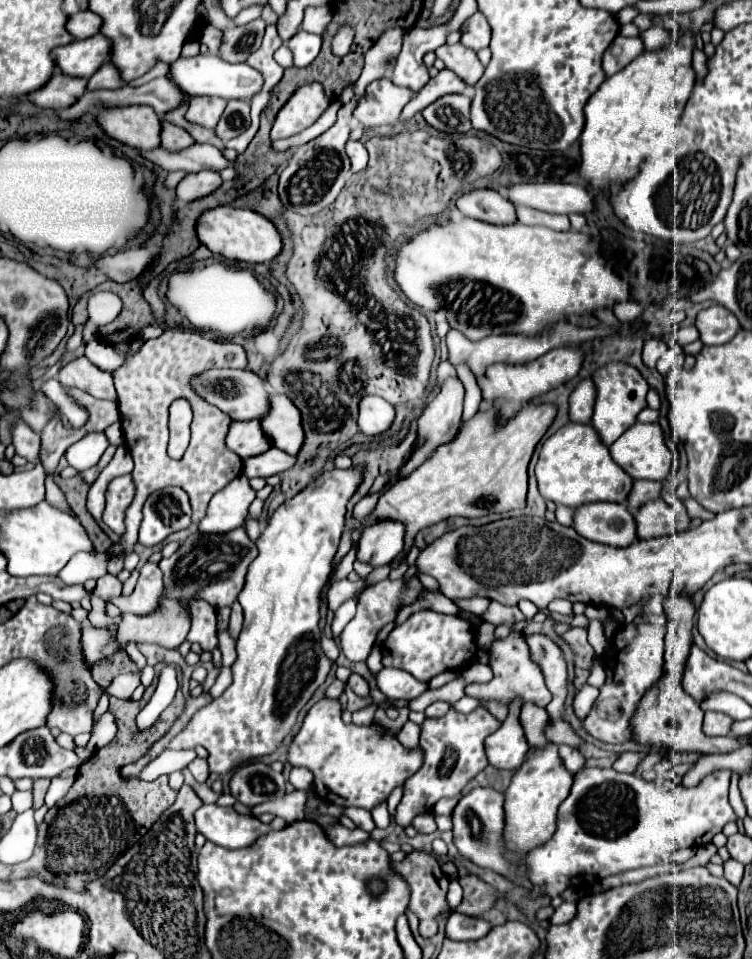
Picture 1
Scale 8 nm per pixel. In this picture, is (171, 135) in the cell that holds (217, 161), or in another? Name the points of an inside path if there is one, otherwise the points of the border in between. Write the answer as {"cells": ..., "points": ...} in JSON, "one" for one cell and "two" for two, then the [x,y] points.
{"cells":"two","points":[[161,147],[165,148],[166,150],[169,150],[170,152],[180,152],[180,150],[190,148],[190,146],[193,146],[195,143]]}

